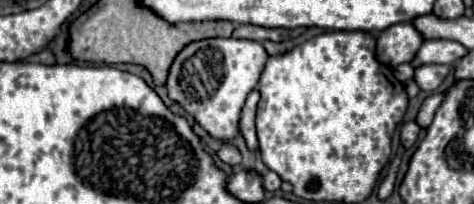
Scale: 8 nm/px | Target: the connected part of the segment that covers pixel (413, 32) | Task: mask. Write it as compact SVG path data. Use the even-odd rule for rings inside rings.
M396 23L378 37L376 57L382 65L398 67L400 63L412 61L422 43L424 35L412 23Z

